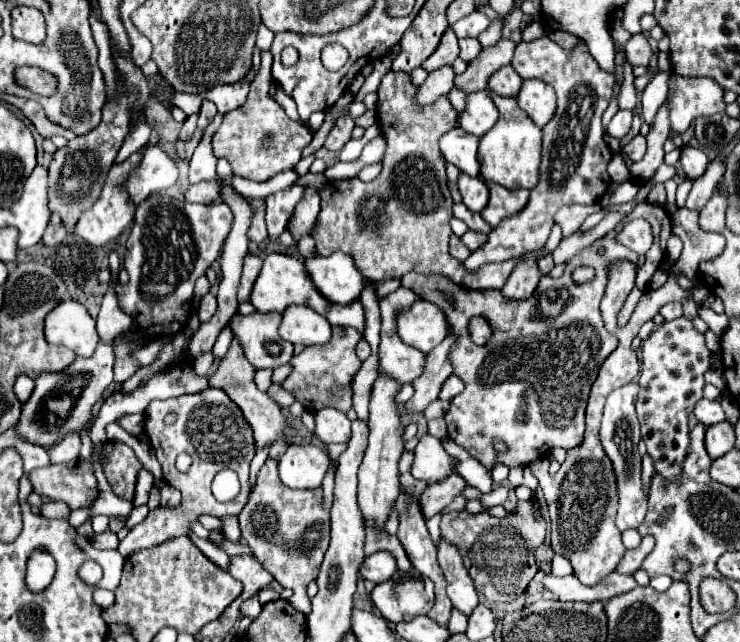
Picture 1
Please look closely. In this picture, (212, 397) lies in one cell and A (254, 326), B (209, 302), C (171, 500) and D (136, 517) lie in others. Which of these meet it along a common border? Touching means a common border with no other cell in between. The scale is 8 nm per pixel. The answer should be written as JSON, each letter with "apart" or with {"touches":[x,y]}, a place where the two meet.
{"A":"apart","B":"apart","C":{"touches":[181,496]},"D":{"touches":[140,521]}}

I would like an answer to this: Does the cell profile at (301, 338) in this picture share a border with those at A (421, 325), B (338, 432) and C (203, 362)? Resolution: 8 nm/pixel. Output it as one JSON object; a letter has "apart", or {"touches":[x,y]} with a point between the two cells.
{"A":"apart","B":"apart","C":"apart"}

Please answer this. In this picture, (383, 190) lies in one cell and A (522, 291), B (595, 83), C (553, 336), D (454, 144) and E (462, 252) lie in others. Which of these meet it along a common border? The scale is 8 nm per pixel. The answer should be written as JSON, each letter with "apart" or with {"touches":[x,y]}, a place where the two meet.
{"A":{"touches":[509,275]},"B":{"touches":[486,263]},"C":{"touches":[450,279]},"D":{"touches":[439,144]},"E":{"touches":[449,250]}}

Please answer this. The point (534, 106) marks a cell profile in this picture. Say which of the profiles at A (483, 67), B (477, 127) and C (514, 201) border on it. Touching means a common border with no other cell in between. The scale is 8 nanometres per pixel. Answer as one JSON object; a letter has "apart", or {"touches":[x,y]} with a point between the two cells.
{"A":"apart","B":"apart","C":"apart"}

